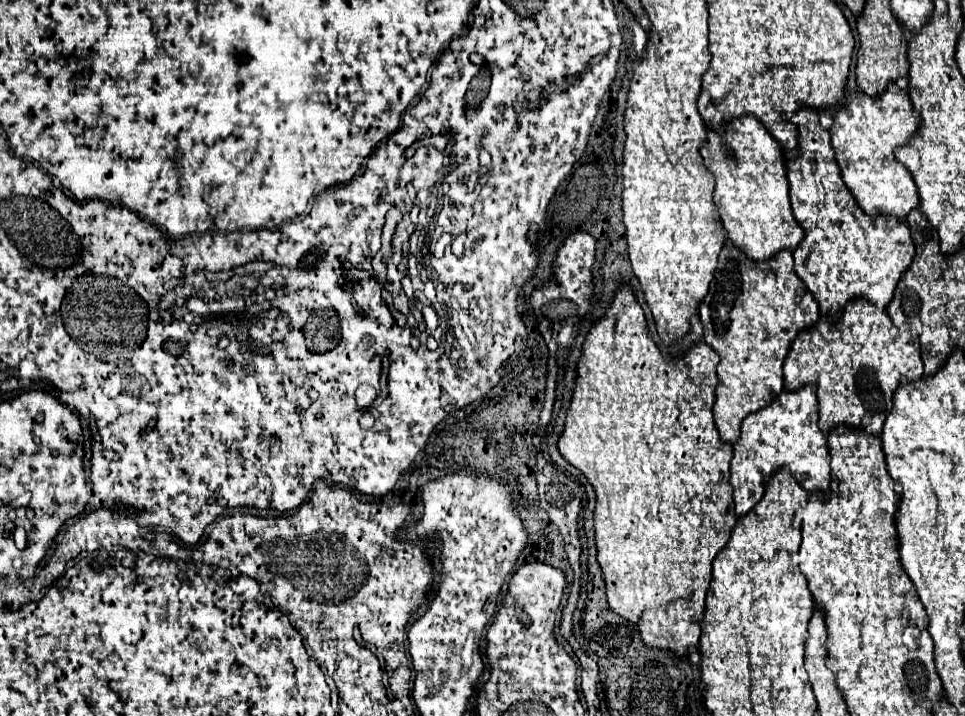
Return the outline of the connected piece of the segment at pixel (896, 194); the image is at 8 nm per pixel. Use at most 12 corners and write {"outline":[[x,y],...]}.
{"outline":[[897,83],[857,91],[829,133],[841,179],[867,215],[919,205],[893,155],[919,129]]}

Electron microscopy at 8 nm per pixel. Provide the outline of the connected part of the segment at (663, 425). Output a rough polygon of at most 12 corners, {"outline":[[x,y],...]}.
{"outline":[[627,285],[557,449],[609,607],[699,643],[737,523],[719,355],[665,357]]}

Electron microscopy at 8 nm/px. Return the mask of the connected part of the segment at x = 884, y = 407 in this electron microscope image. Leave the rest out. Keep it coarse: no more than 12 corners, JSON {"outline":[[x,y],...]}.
{"outline":[[851,299],[793,339],[787,391],[817,385],[823,433],[881,435],[923,375],[917,335]]}

